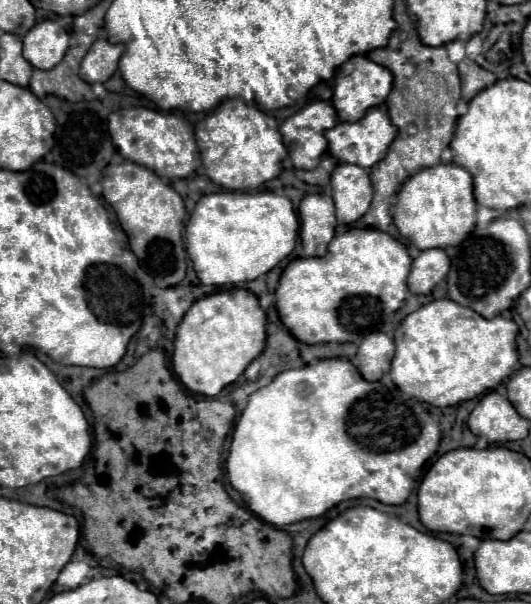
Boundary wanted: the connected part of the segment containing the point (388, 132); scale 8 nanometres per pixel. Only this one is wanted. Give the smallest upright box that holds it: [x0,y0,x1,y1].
[324,108,396,168]

